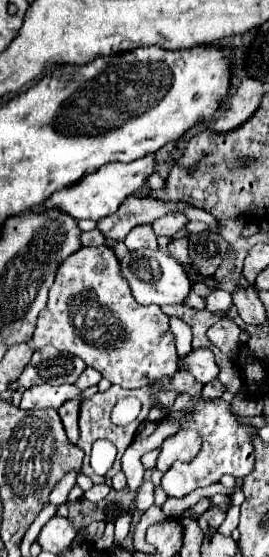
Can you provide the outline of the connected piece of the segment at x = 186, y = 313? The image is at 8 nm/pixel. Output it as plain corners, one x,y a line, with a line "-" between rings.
163,305
161,311
169,317
179,317
181,321
185,321
191,331
193,331
193,343
191,349
209,349
209,339
207,339
207,329
217,321
215,313
209,313
207,309
191,309
187,305

